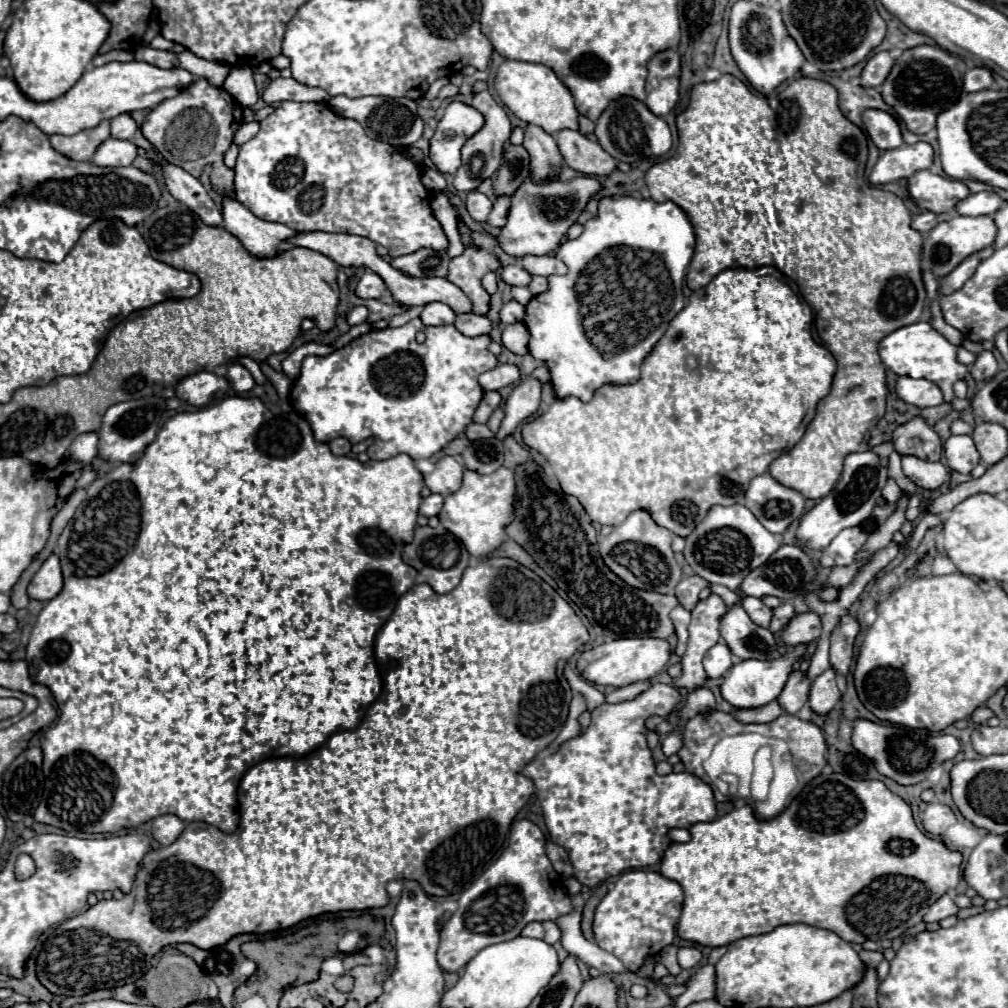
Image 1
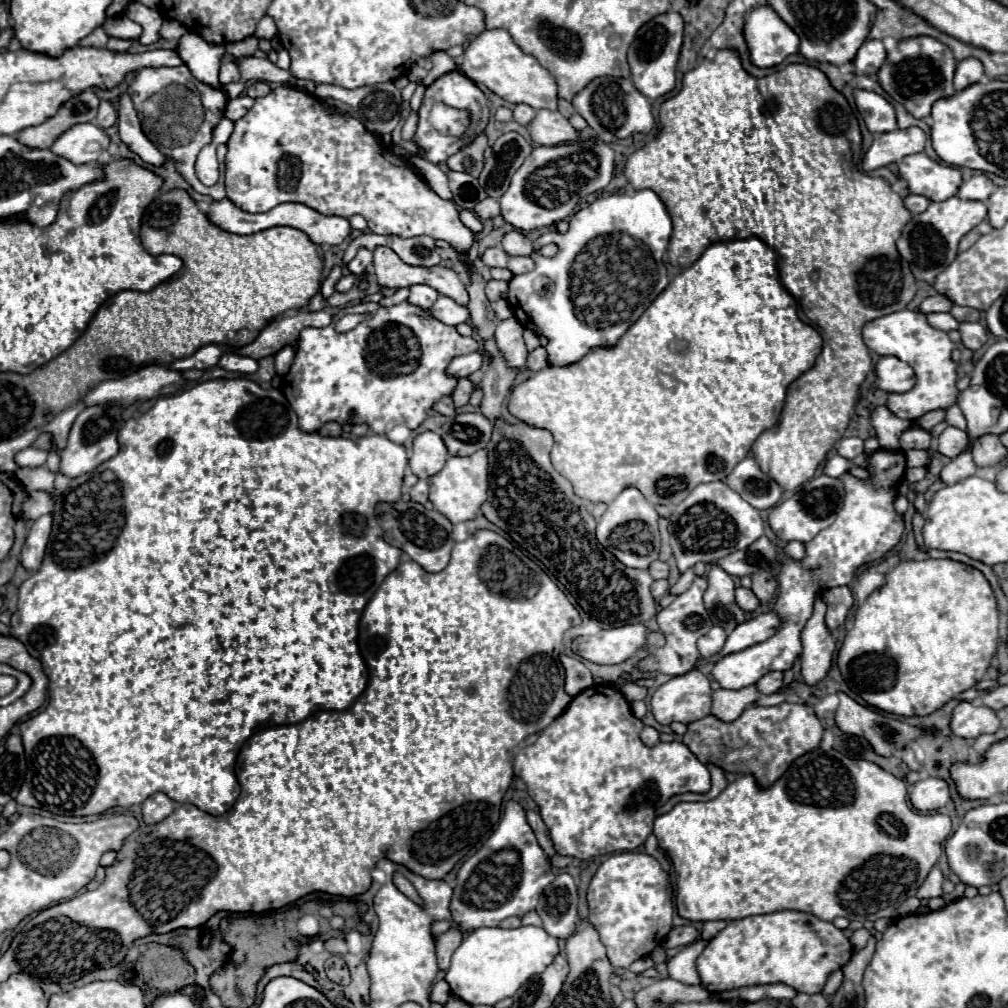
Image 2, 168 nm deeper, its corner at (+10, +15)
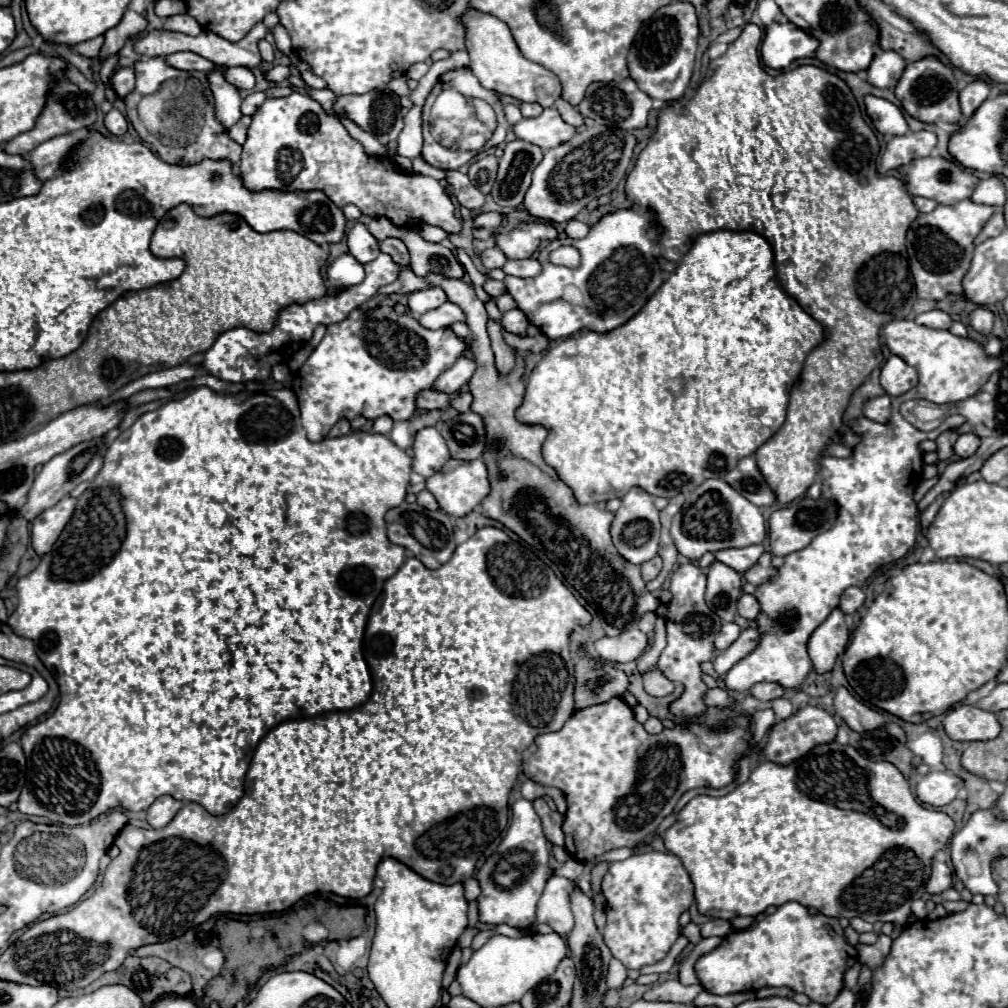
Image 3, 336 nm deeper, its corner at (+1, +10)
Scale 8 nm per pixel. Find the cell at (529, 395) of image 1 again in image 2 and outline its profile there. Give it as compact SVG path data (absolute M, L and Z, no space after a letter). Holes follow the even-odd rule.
M515 316L501 320L495 328L495 340L499 350L505 354L507 364L521 370L527 366L527 348L523 342L523 326L515 320Z

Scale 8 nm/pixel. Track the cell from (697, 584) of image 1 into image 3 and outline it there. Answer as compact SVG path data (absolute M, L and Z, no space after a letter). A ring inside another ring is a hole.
M654 557L652 561L644 563L644 565L642 565L644 579L646 579L646 581L652 581L652 579L656 579L656 577L658 577L658 573L660 573L660 569L662 569L662 559L660 559L660 557Z

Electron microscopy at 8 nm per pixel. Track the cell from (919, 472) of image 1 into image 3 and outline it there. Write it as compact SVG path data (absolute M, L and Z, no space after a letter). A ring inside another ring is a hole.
M882 395L882 397L876 397L876 399L870 399L864 403L864 417L876 421L876 423L888 423L890 421L890 405L892 405L892 399L888 395Z

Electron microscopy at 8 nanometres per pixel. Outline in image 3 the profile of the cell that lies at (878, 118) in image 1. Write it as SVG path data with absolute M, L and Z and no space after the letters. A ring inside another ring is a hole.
M866 95L864 97L866 113L872 119L874 127L882 135L906 135L908 133L908 123L903 111L900 111L894 103Z

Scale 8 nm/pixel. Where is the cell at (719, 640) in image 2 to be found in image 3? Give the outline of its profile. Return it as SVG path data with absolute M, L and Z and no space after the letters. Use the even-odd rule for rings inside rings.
M726 623L722 629L720 629L720 633L718 633L718 637L716 637L716 649L718 651L724 651L724 649L728 649L734 641L736 641L736 637L740 635L740 627L736 625L736 623Z

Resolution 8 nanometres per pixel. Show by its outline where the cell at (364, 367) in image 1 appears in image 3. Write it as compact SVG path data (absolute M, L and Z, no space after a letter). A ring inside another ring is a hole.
M376 307L376 309L354 309L344 321L326 327L326 335L318 343L318 347L310 353L306 363L294 375L292 391L298 397L302 425L310 441L322 441L328 431L340 419L376 419L380 415L388 415L394 421L410 421L416 413L416 399L420 391L432 389L434 381L448 371L456 359L466 353L468 345L464 339L456 337L456 333L446 329L426 329L414 319L410 313L398 315L392 307Z

